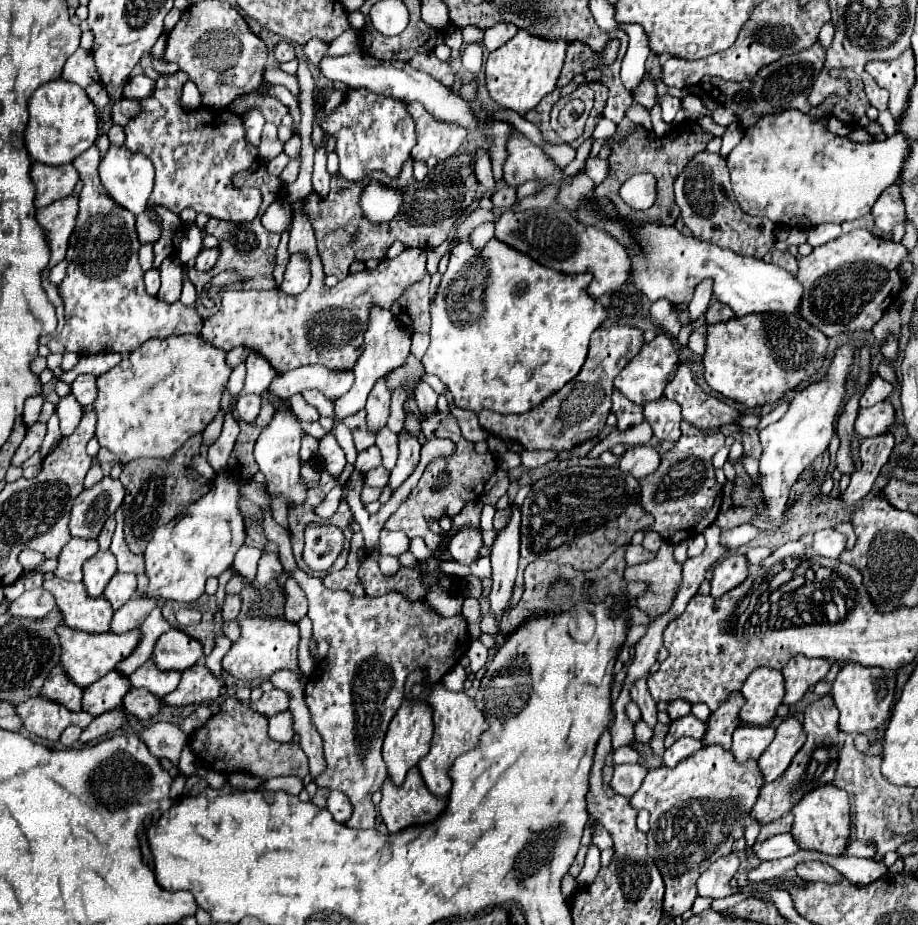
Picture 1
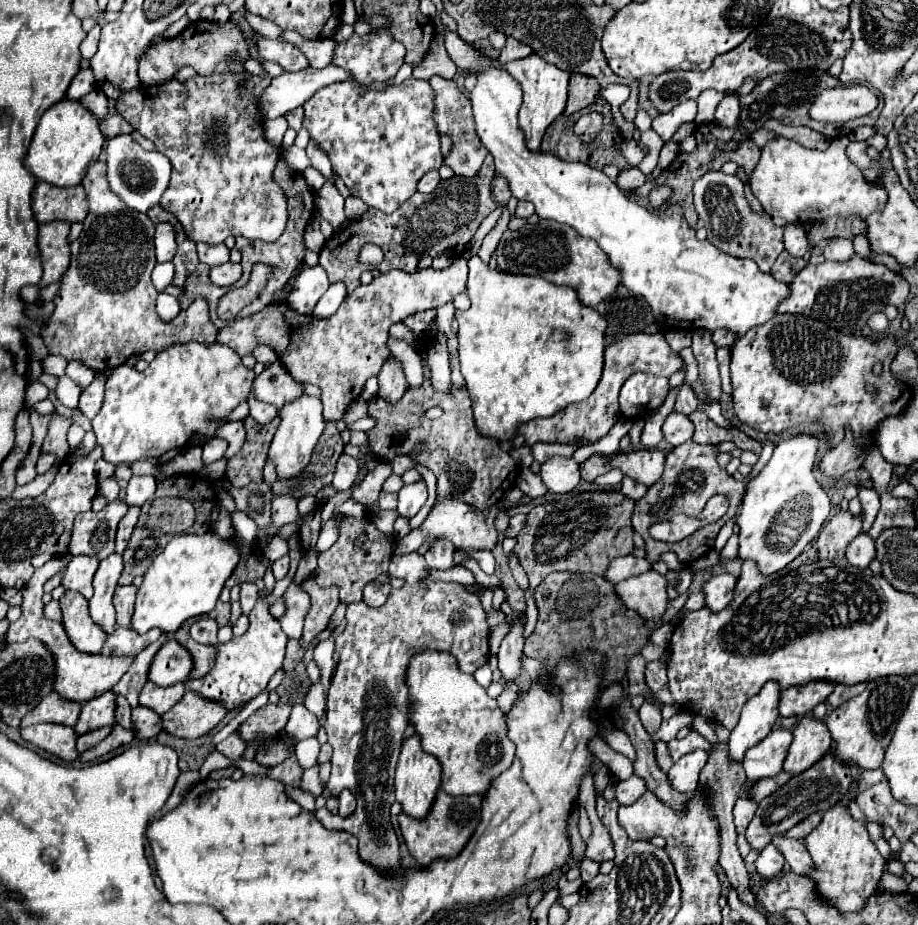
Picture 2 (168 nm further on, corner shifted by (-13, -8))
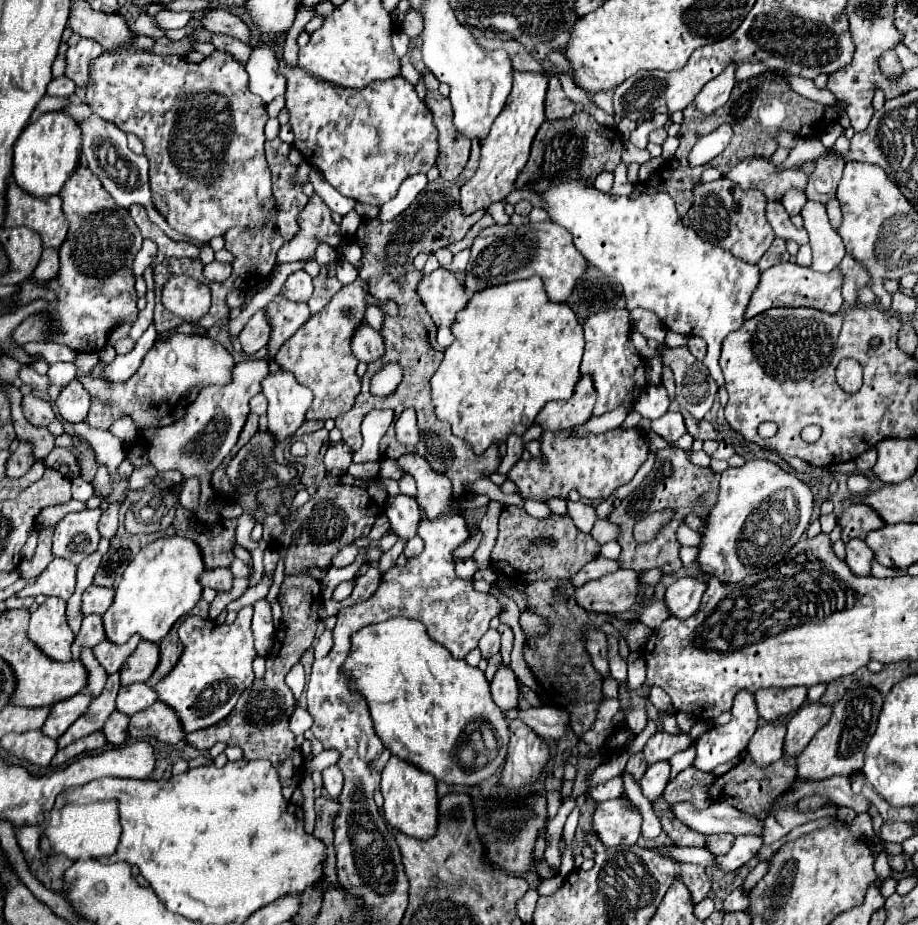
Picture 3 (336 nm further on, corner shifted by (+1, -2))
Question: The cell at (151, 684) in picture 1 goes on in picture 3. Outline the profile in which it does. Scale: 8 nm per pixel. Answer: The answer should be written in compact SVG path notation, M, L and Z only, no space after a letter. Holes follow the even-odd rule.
M135 683L135 685L127 685L119 689L115 709L123 711L125 715L135 715L147 709L149 705L153 705L155 701L157 701L157 693L149 685Z

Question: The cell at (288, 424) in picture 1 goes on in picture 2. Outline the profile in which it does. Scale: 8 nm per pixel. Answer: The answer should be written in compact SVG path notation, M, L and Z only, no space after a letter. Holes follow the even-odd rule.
M303 395L297 401L283 405L279 415L281 415L281 425L273 437L267 459L275 465L279 479L293 479L301 471L305 471L305 467L309 465L311 455L313 455L315 445L317 445L317 439L321 437L321 433L325 429L325 421L321 415L321 399Z

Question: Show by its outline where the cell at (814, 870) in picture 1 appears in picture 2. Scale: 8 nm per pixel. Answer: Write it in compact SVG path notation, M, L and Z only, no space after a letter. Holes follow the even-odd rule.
M777 835L777 837L773 837L773 845L777 849L781 849L785 861L789 863L789 867L795 875L805 875L805 877L811 875L811 869L815 869L815 865L811 865L811 857L809 857L803 841L787 839L785 835Z

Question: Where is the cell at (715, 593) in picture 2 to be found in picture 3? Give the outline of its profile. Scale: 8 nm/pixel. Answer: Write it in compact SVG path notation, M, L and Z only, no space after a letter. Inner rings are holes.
M701 577L677 579L665 591L665 605L667 605L669 613L677 619L691 617L699 609L705 587L707 587L707 583Z

